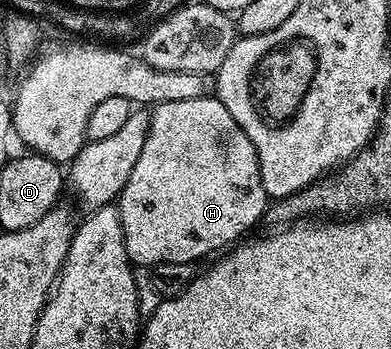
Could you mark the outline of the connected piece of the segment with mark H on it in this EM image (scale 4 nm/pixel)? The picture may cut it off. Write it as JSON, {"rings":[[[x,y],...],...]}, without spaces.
{"rings":[[[215,95],[201,99],[177,99],[173,103],[161,103],[150,110],[149,116],[151,122],[145,135],[145,147],[141,147],[141,155],[137,158],[137,164],[133,166],[133,175],[129,175],[129,183],[125,183],[125,187],[119,192],[117,198],[119,218],[125,235],[125,251],[132,266],[150,267],[157,263],[195,263],[198,262],[198,257],[207,257],[215,252],[218,254],[234,246],[240,238],[252,232],[250,229],[255,224],[258,226],[262,222],[263,212],[269,204],[267,192],[261,183],[261,167],[257,159],[257,151],[253,143],[249,143],[249,135],[241,131],[237,119],[233,119],[233,115],[225,111],[225,103],[221,103]]]}

